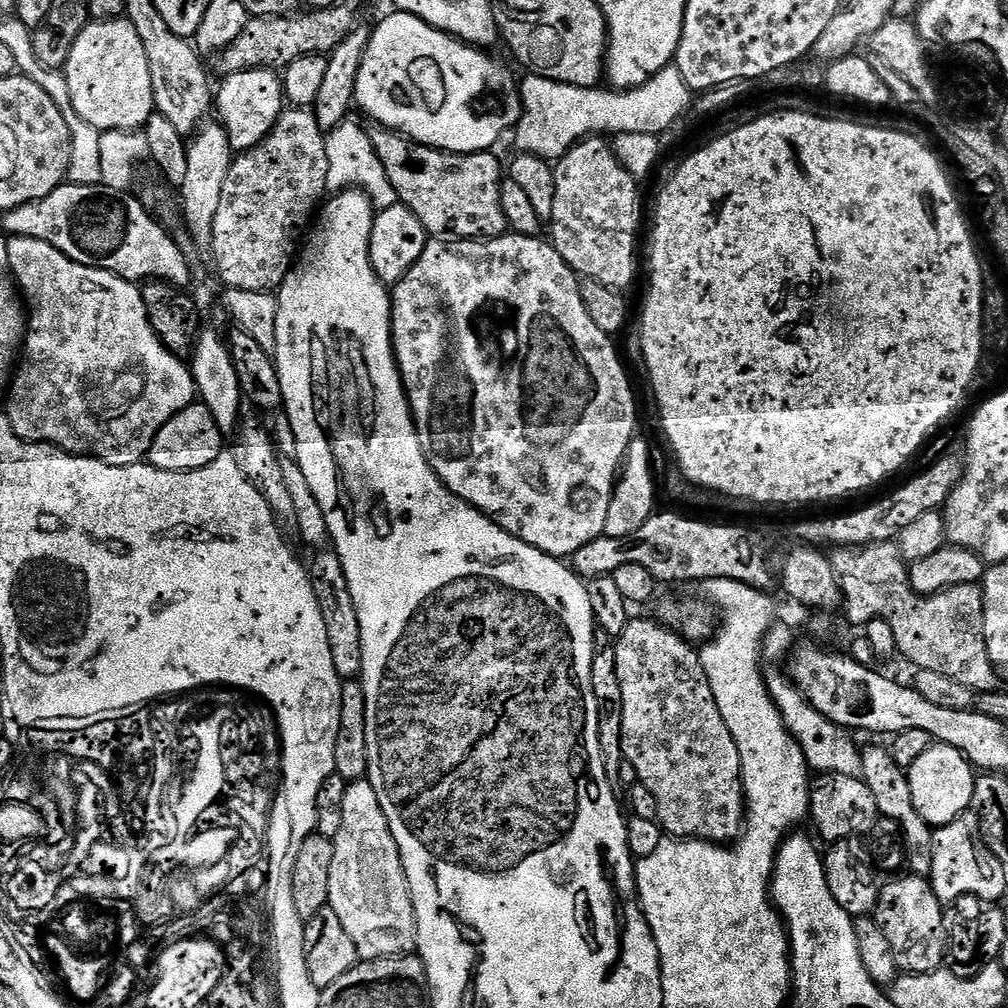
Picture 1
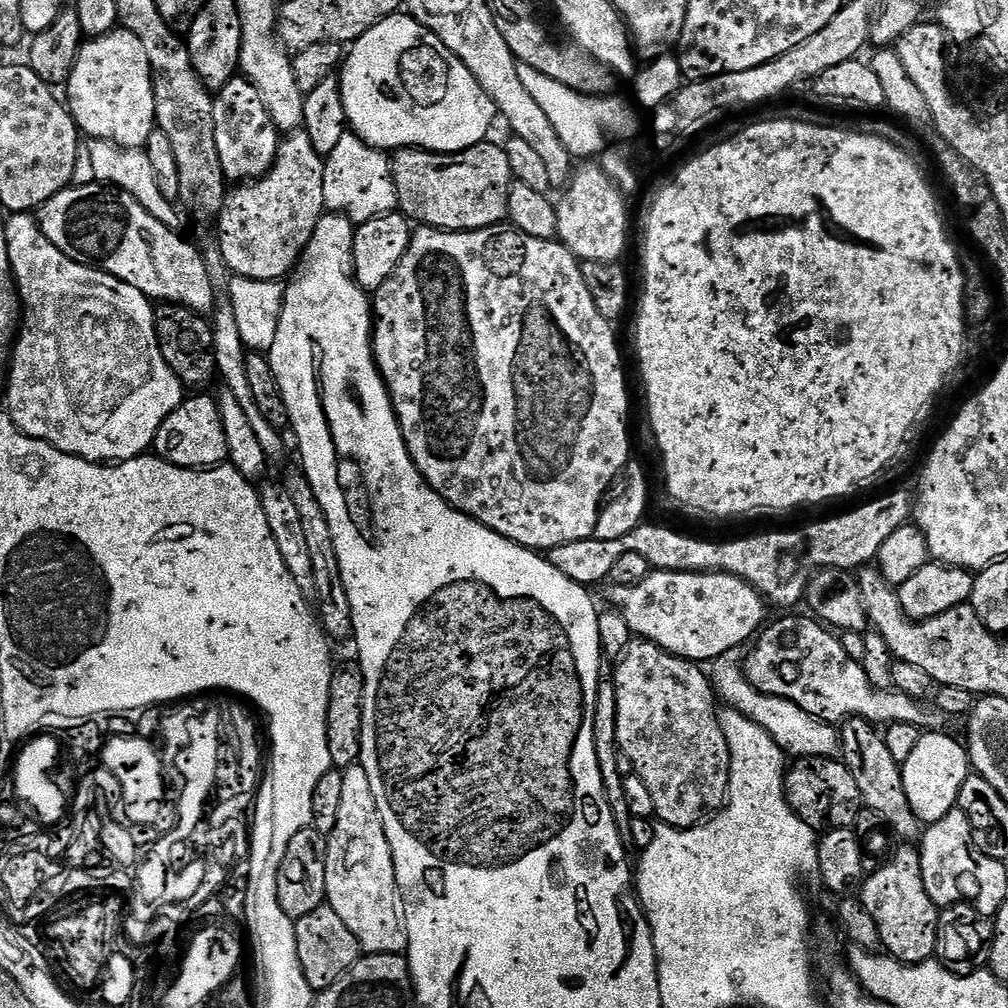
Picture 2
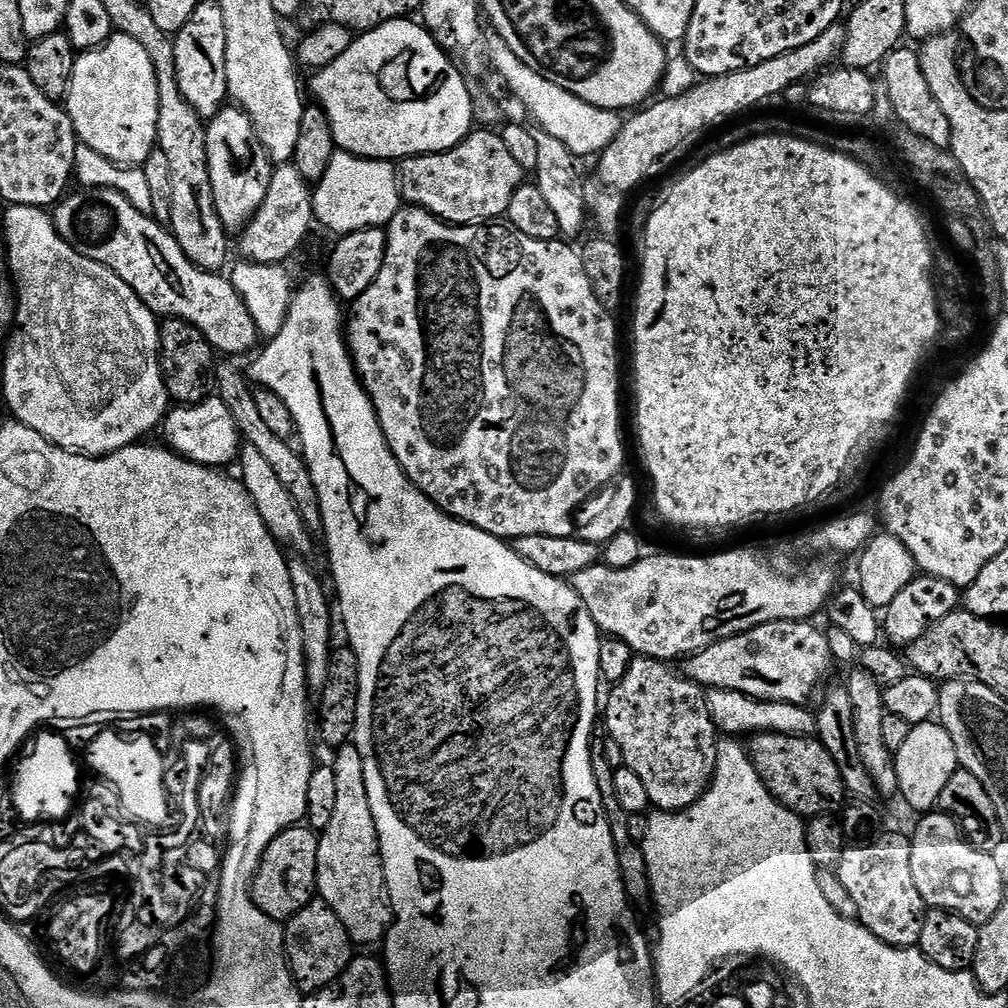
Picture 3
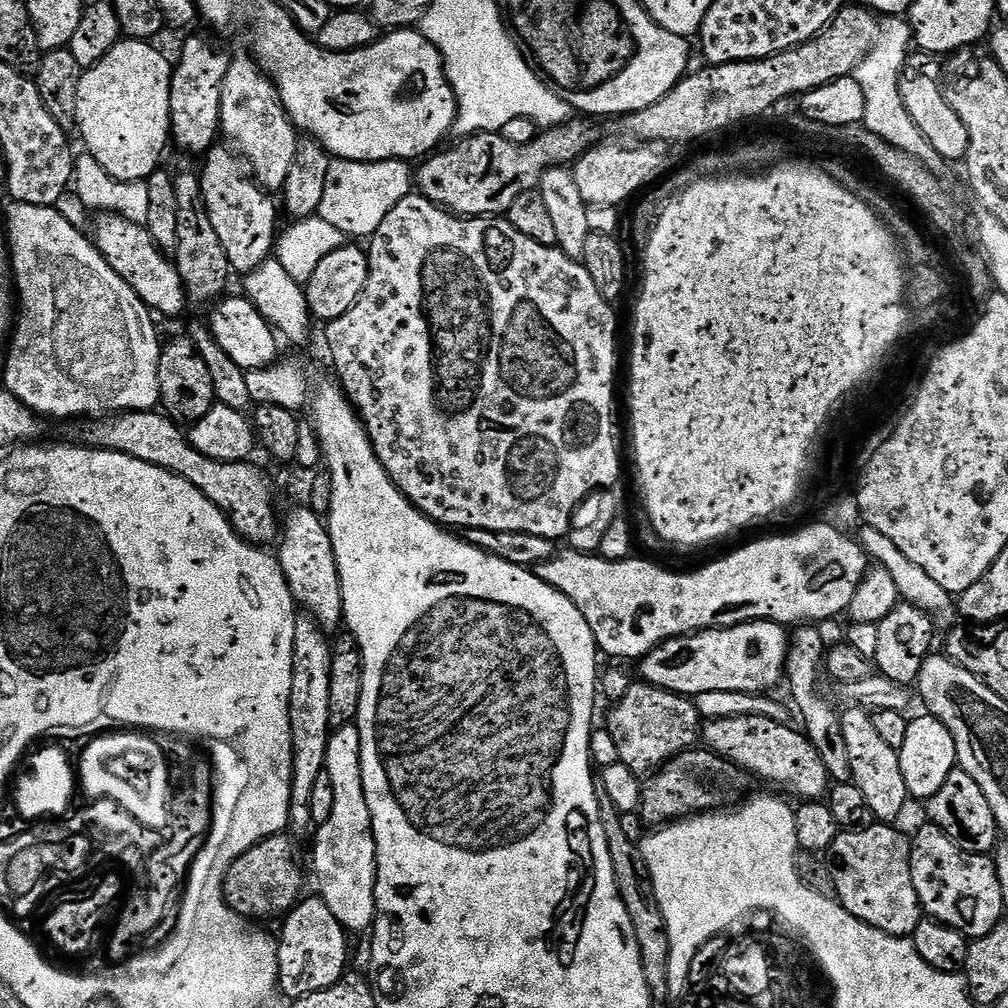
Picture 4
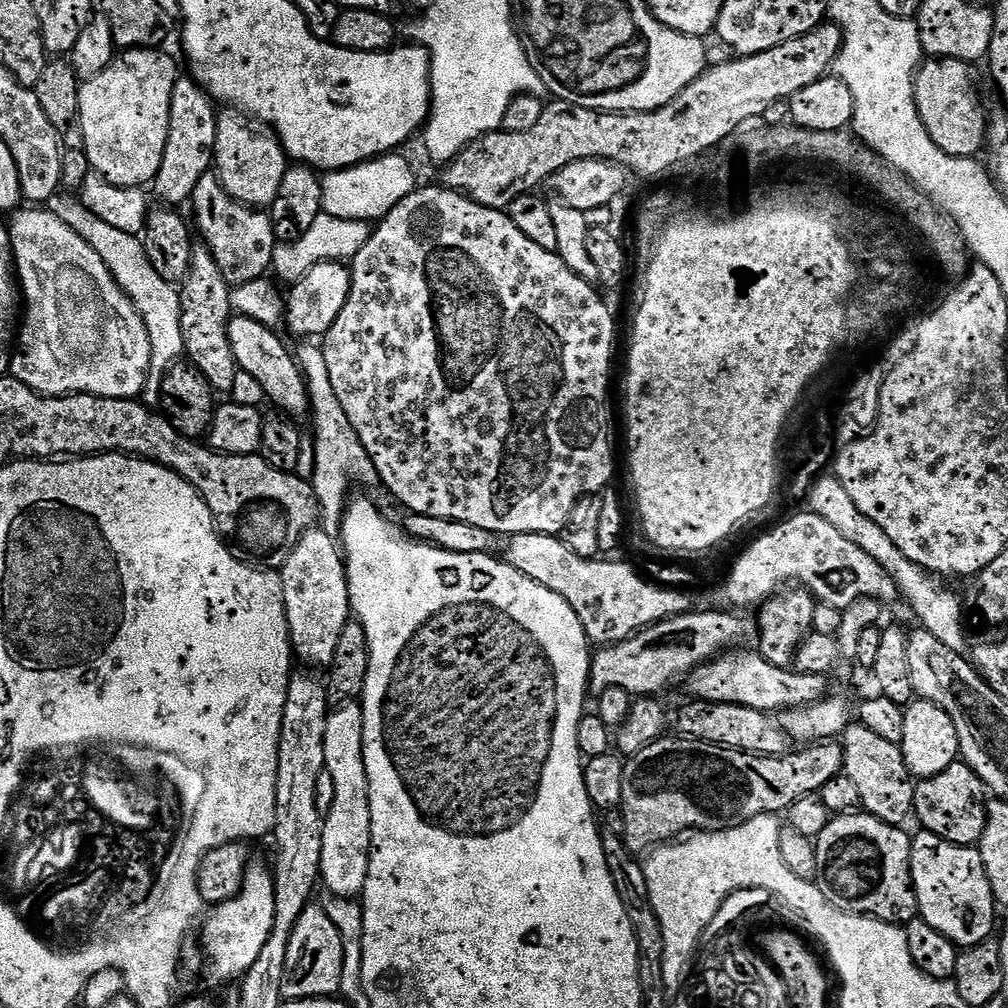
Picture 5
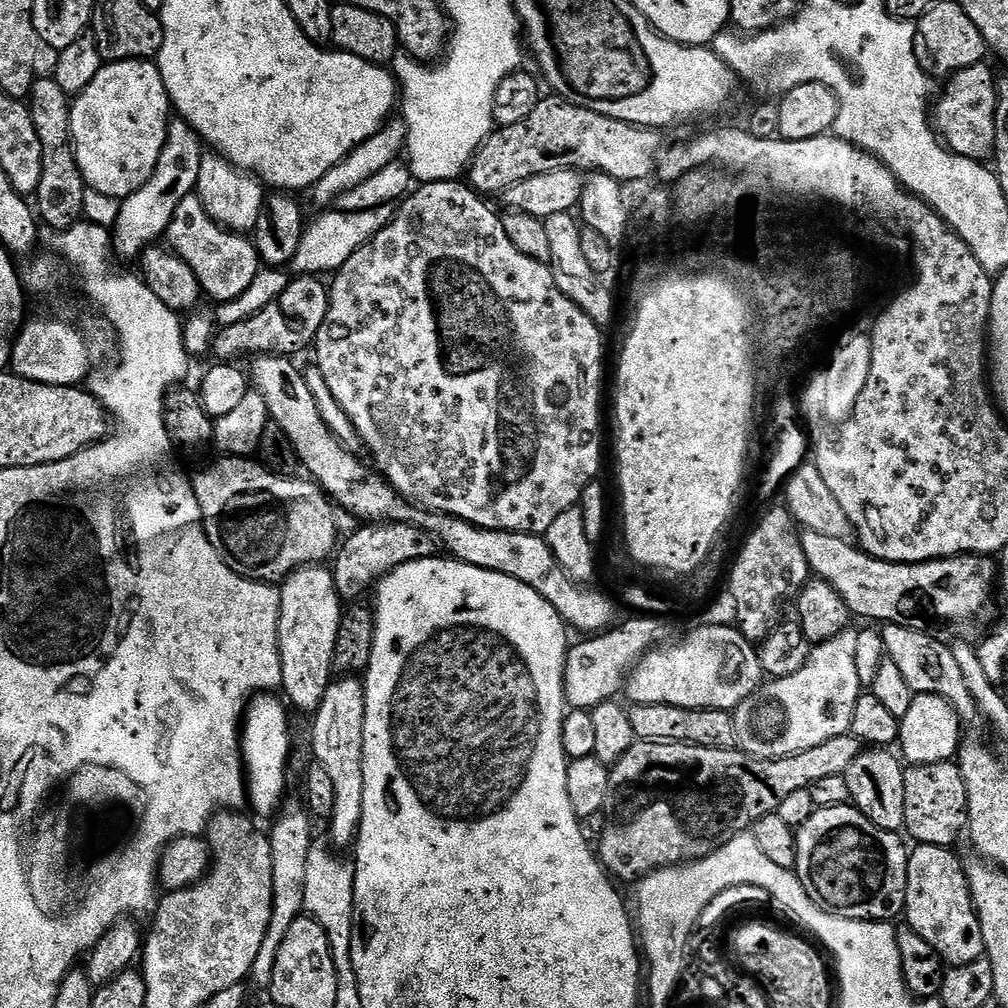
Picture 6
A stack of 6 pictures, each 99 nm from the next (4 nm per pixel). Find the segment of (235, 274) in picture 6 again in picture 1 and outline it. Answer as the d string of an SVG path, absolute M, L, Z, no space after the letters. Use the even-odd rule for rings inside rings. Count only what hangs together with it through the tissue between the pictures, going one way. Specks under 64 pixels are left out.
M255 68L230 74L219 83L214 92L214 108L217 113L220 111L219 123L226 130L226 138L230 138L233 153L249 152L272 133L280 116L286 111L281 77L273 69Z

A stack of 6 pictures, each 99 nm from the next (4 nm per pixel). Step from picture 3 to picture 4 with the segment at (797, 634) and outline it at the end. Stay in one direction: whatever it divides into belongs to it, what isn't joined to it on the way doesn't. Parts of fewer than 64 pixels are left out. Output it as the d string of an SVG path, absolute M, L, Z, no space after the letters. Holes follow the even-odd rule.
M751 620L733 628L707 628L691 636L663 640L639 661L639 679L689 698L703 692L768 694L785 679L789 647L789 629L772 620Z

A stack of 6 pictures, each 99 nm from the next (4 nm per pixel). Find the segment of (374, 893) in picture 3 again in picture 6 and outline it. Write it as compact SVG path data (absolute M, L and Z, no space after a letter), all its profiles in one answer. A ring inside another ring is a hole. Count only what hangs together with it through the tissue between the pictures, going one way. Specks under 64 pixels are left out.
M356 678L333 683L314 713L315 759L329 771L334 782L334 808L330 815L332 834L340 844L357 839L364 817L364 731L367 718L365 685ZM358 680L358 681L356 681Z

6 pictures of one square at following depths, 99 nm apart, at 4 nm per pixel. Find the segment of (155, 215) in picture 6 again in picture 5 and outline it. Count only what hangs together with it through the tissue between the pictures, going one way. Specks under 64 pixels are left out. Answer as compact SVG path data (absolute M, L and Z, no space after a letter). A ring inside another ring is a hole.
M191 78L177 79L170 98L170 126L162 166L154 181L154 189L168 206L187 205L192 199L194 186L209 175L214 164L214 138L218 108L211 96Z

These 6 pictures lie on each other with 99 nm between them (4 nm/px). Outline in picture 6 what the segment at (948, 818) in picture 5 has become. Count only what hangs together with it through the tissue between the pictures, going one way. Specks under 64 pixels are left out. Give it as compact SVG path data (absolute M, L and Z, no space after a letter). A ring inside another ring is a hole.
M943 760L933 764L913 764L905 771L906 818L904 828L916 844L952 848L969 827L968 790L959 763Z

